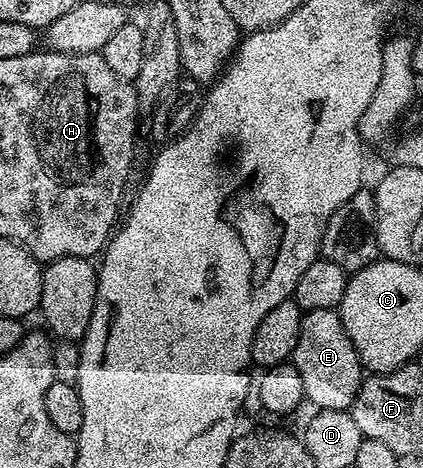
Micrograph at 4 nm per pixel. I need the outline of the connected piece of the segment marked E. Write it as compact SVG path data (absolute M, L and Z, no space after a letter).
M334 309L304 313L298 331L298 343L294 347L290 363L298 371L298 375L302 375L307 404L312 404L316 409L351 410L366 376L358 351L354 351L354 343L350 343L350 335L346 335L346 327L342 327L340 314Z

